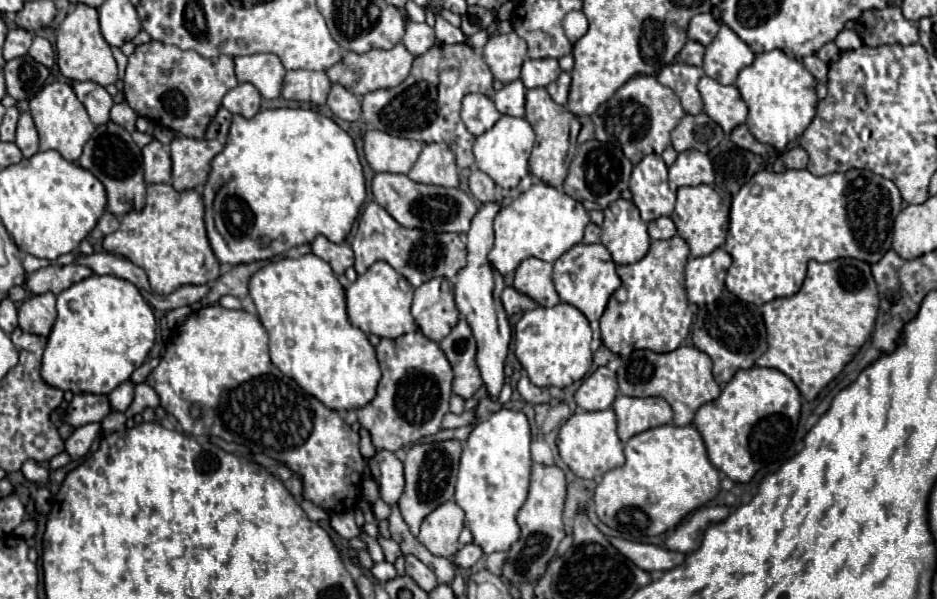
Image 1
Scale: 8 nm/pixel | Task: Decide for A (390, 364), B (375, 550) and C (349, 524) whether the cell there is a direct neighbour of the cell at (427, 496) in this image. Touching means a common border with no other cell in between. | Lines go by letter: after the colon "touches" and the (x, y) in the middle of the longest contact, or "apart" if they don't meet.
A: touches (417, 442)
B: apart
C: apart

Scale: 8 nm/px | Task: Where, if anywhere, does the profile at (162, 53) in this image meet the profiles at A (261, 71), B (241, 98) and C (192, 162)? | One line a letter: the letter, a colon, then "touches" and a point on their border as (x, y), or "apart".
A: touches (234, 71)
B: touches (226, 93)
C: touches (191, 137)

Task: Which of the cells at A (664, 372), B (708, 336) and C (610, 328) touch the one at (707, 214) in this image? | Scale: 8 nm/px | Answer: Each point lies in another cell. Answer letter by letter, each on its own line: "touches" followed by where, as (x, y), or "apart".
A: apart
B: apart
C: touches (686, 243)

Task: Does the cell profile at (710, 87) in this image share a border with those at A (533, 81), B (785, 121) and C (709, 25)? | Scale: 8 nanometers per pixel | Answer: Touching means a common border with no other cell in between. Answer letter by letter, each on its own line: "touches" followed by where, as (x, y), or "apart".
A: apart
B: touches (744, 101)
C: apart

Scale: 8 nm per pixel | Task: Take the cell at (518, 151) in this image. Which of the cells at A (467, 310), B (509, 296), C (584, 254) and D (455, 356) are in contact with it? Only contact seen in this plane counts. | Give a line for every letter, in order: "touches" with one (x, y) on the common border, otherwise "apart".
A: apart
B: apart
C: apart
D: apart

